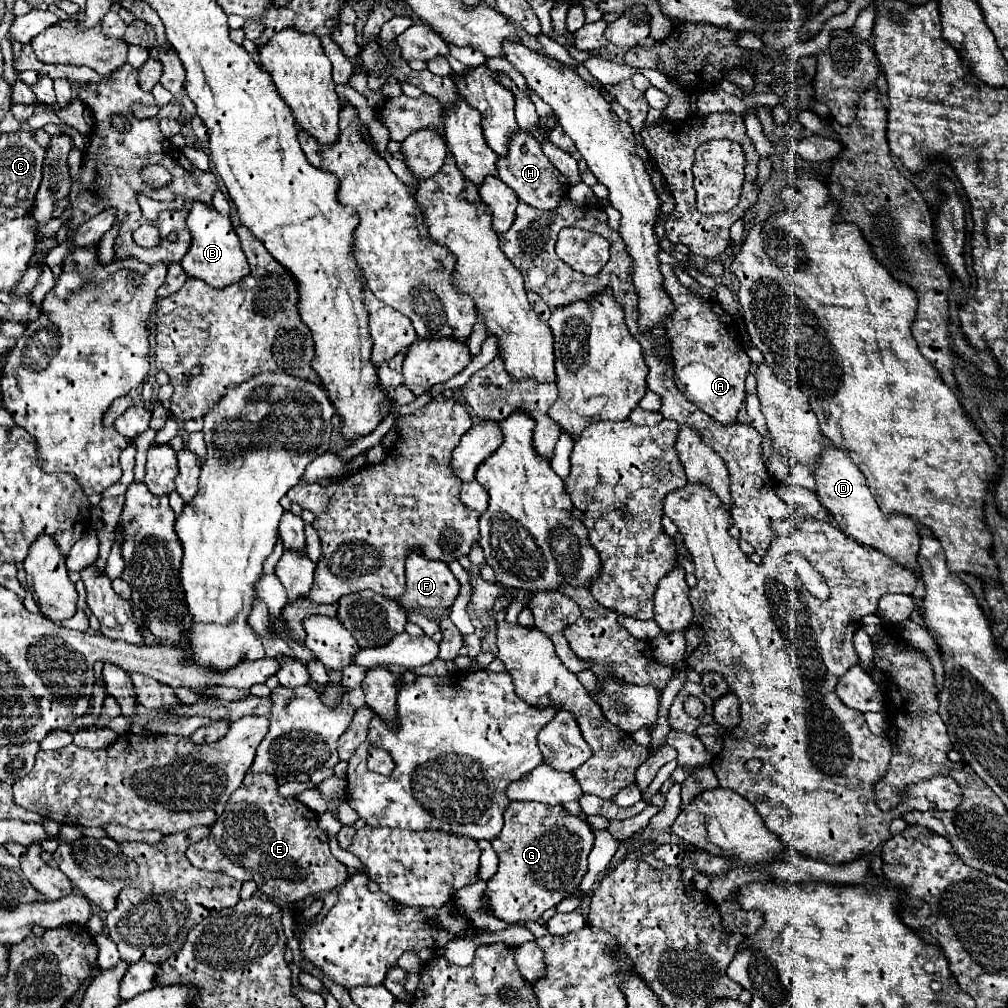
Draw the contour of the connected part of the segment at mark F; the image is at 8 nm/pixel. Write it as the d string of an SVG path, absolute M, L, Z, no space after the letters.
M418 551L408 555L406 591L396 599L404 609L450 609L460 593L460 583L446 563L428 561Z

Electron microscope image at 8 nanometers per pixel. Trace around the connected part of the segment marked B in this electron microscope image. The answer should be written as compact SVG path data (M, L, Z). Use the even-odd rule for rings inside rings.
M196 201L188 213L186 223L188 223L188 231L192 231L194 239L192 239L192 247L188 249L188 253L184 255L180 265L188 277L202 279L210 287L222 289L232 283L238 283L244 275L250 273L246 255L240 247L240 239L238 239L236 231L232 229L230 217L218 213L214 207L208 207L208 205Z

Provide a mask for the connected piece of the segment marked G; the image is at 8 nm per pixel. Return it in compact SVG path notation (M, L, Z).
M510 803L504 811L504 827L496 839L492 839L492 847L498 853L498 871L486 883L484 895L492 915L508 925L512 923L528 923L542 917L542 913L550 907L556 907L564 897L578 889L582 877L588 871L588 855L594 845L594 833L586 819L580 815L568 813L562 805L544 805L544 803Z

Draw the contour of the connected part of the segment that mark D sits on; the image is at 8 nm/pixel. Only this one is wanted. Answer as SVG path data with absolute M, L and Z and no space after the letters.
M826 445L824 455L818 459L812 475L816 479L816 491L818 491L820 503L830 511L830 515L838 523L838 529L842 529L844 535L852 537L854 541L858 541L862 545L882 551L884 555L888 555L892 561L896 561L904 569L910 569L912 573L920 575L920 565L918 565L920 525L906 515L888 515L886 517L880 511L868 485L864 483L860 469L852 463L850 457L846 457L844 451L840 451L838 447Z

